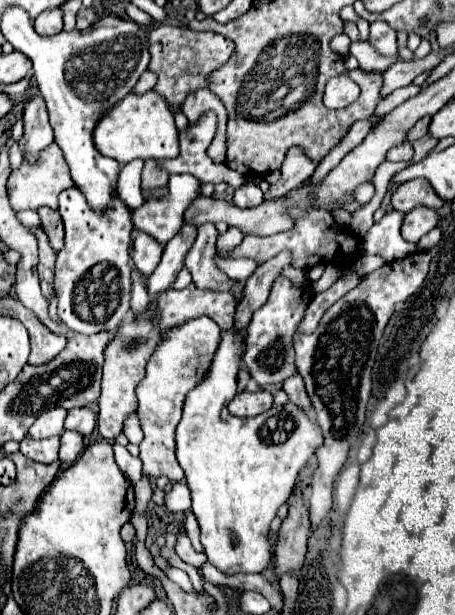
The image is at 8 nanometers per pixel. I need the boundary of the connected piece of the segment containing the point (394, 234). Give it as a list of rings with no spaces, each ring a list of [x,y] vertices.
[[[392,210],[386,212],[380,222],[376,222],[366,236],[360,240],[360,250],[364,254],[380,254],[386,262],[400,260],[412,252],[416,252],[416,244],[406,242],[400,234],[400,224],[402,224],[402,212]]]

